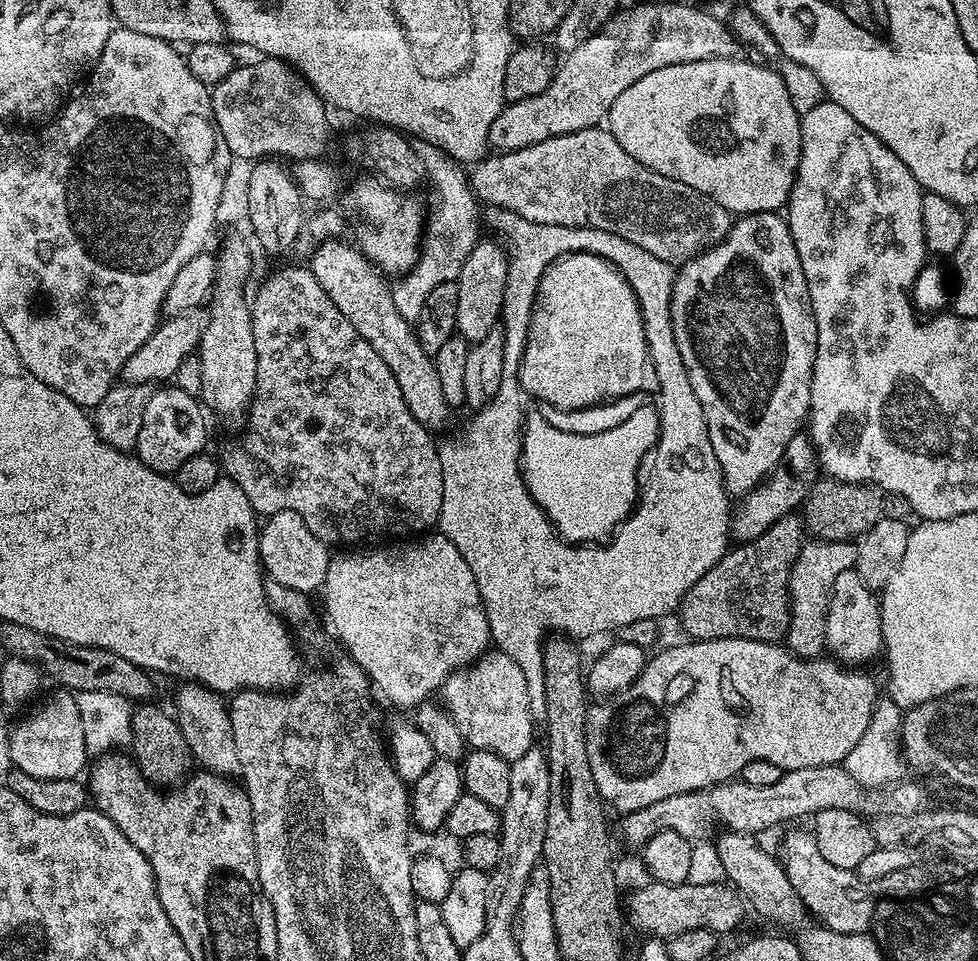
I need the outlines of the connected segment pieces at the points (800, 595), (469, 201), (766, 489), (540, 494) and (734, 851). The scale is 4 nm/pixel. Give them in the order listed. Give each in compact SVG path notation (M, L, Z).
M812 538L800 547L798 558L790 570L788 583L790 622L783 643L789 652L799 656L801 660L815 660L825 655L826 614L830 610L830 594L834 578L838 578L838 574L843 572L853 571L855 566L855 543Z
M413 139L411 143L426 170L427 181L436 188L436 204L426 218L419 261L391 287L394 306L408 323L414 324L434 287L460 279L463 263L480 241L477 222L480 204L470 187L469 175L459 160L425 140Z
M798 434L790 438L790 442L784 448L784 453L776 469L770 475L761 480L759 486L753 492L735 505L730 516L730 536L733 541L747 542L758 538L778 518L791 516L803 505L804 499L810 494L810 490L816 485L822 469L819 460L816 459L816 448L812 445L812 438L807 434Z
M655 407L640 408L620 426L590 435L558 430L548 424L536 408L525 413L521 451L524 482L562 540L570 544L604 544L615 535L635 507L640 488L638 470L642 460L653 451L659 434L659 413Z
M721 831L715 837L714 843L718 852L718 858L722 858L722 868L727 880L741 896L744 897L747 907L752 908L764 920L773 920L776 924L800 924L806 917L806 909L798 894L794 890L794 886L790 884L790 880L777 857L767 852L762 845L759 844L755 835L747 832L730 832Z

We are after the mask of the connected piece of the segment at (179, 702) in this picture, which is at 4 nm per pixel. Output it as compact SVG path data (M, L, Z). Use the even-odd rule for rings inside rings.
M184 682L179 687L180 689L176 692L174 715L176 724L186 738L186 746L190 746L193 761L201 769L215 772L217 776L235 777L240 771L240 763L238 762L238 749L234 746L234 734L225 701L220 701L223 699L203 684Z

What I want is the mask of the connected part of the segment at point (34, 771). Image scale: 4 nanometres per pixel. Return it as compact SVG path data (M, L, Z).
M72 694L60 695L64 696L56 696L53 700L46 701L37 712L30 713L17 728L15 725L9 731L10 758L15 771L25 772L43 780L74 780L85 771L90 757L86 742L82 738L82 718L78 718L76 698Z

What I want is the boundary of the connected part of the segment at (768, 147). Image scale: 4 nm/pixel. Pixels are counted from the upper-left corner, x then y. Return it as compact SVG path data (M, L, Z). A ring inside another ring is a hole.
M741 58L726 60L703 60L702 62L686 62L678 66L662 66L662 70L654 70L654 74L646 74L646 78L638 78L634 86L622 90L618 98L614 98L614 106L608 112L607 127L618 138L618 146L630 154L630 158L638 158L642 166L650 166L658 174L670 178L674 182L682 182L690 186L690 190L698 190L698 194L706 194L718 206L722 206L733 214L750 212L780 212L792 197L792 187L796 181L796 171L802 150L802 134L800 133L801 113L796 112L796 104L792 101L792 92L788 84L767 63L751 64Z

